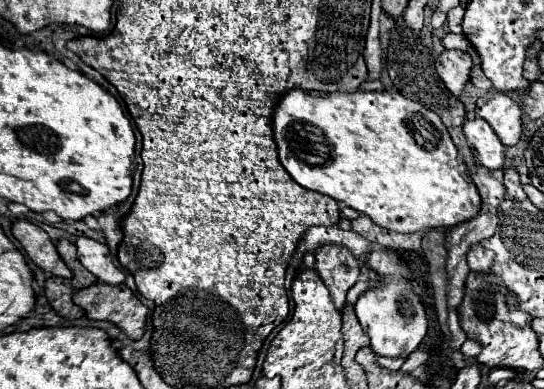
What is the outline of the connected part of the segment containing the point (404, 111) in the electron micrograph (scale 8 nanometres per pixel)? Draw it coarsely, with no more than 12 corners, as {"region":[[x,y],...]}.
{"region":[[290,90],[282,166],[386,230],[450,228],[480,194],[402,94]]}

